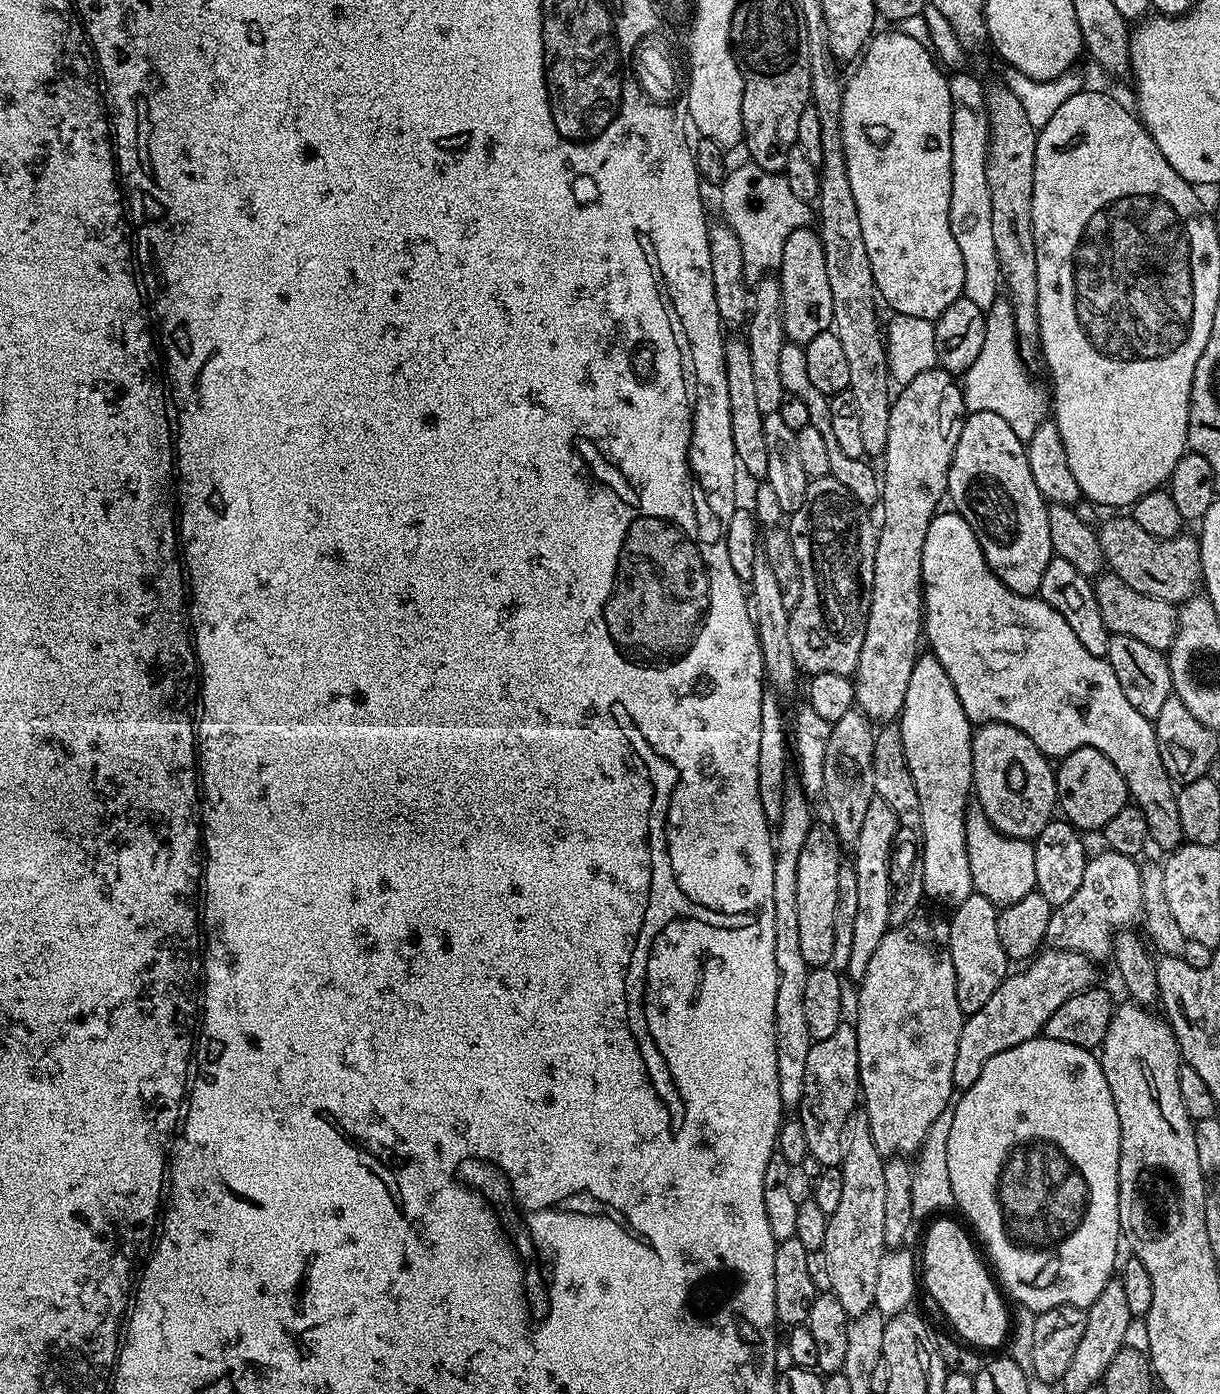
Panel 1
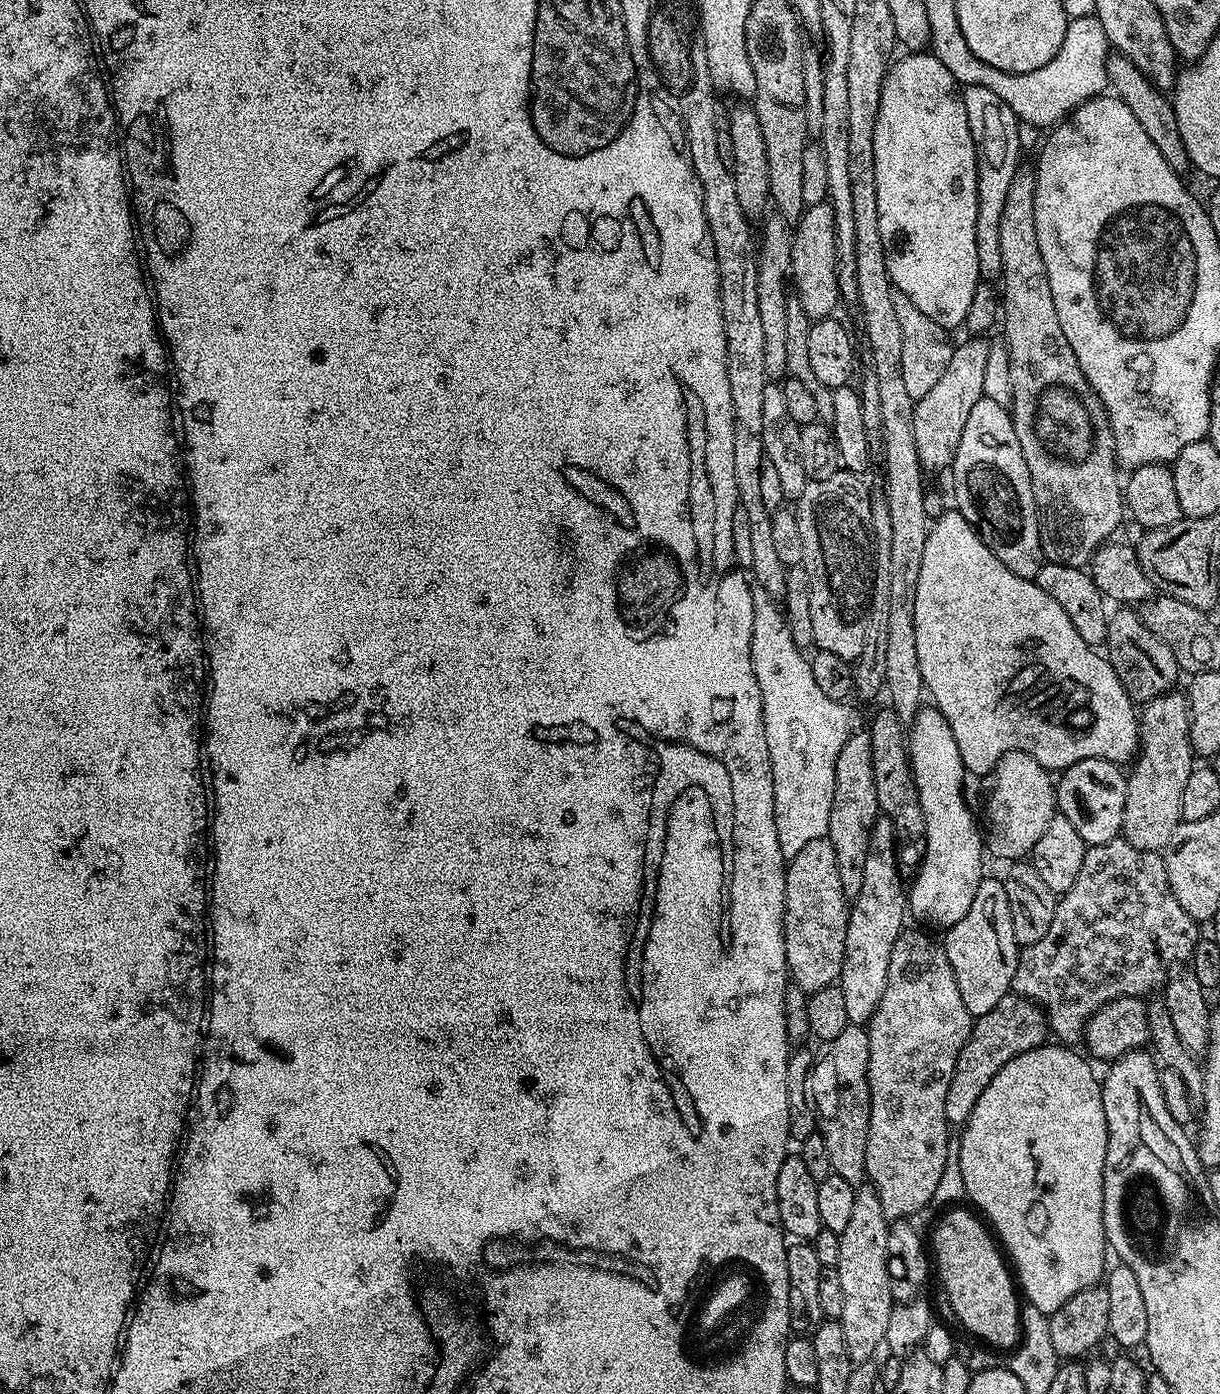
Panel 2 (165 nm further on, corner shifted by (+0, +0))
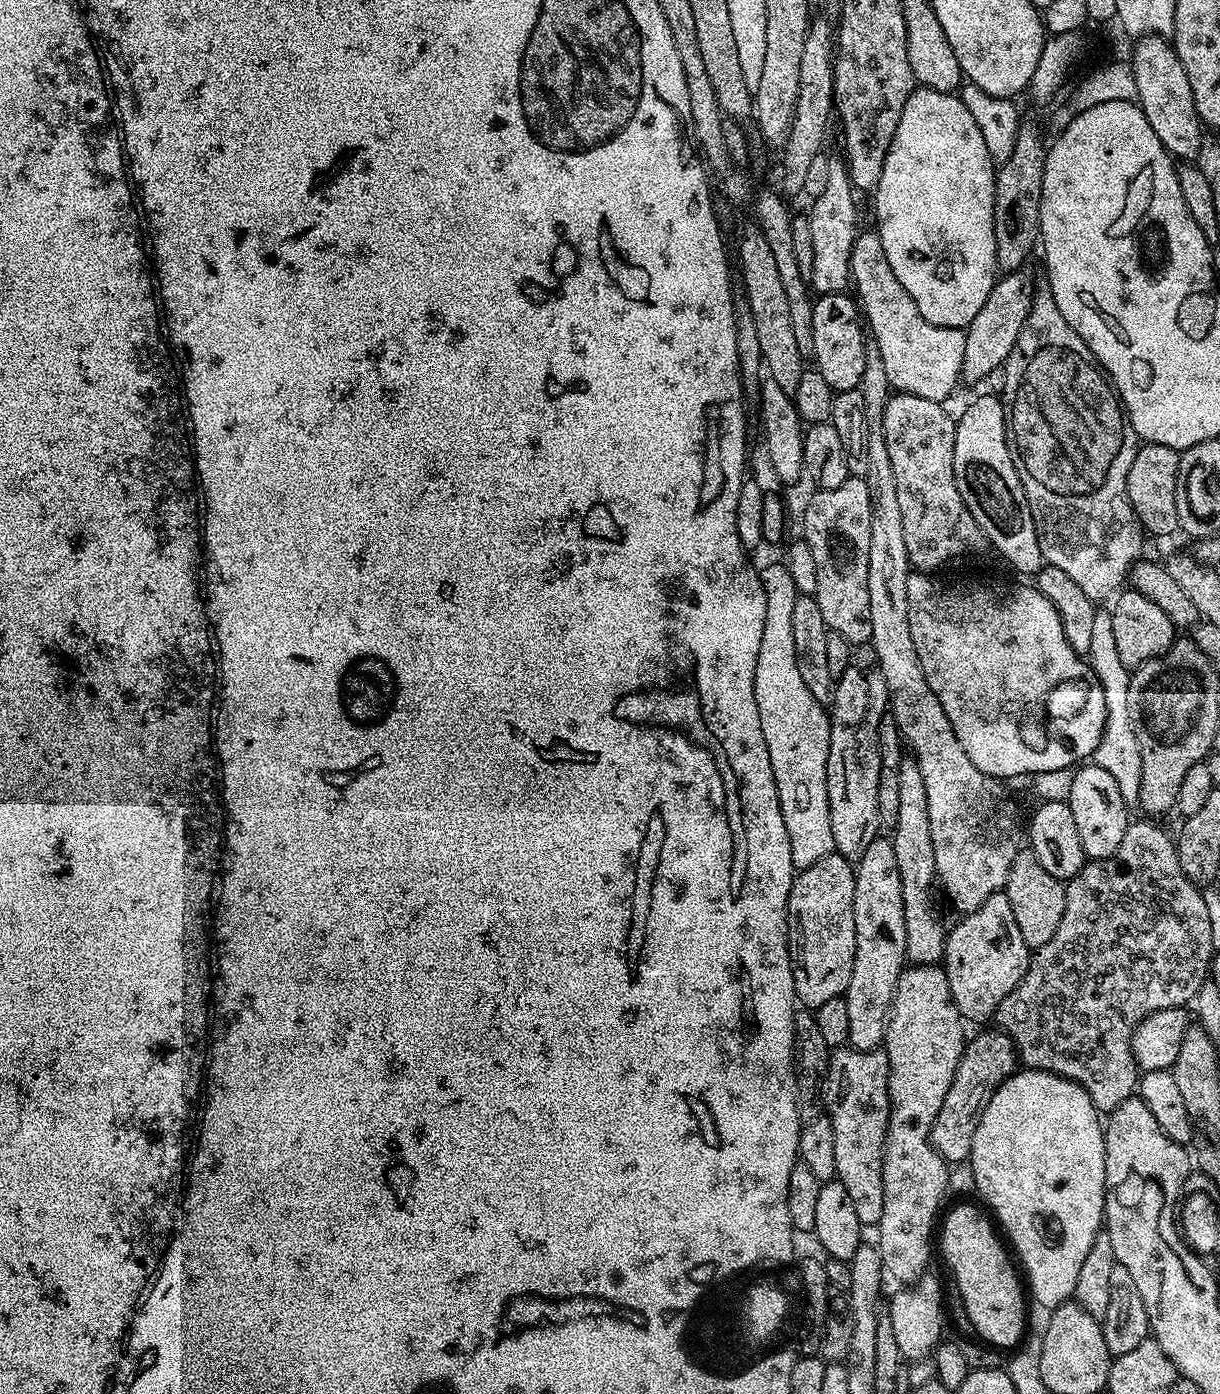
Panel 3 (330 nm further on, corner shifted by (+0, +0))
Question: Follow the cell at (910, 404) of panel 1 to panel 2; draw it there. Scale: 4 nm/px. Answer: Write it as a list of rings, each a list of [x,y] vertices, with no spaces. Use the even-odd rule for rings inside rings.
[[[968,338],[964,345],[953,347],[950,366],[946,366],[946,374],[938,378],[938,382],[926,395],[917,400],[914,410],[914,446],[918,450],[920,467],[947,469],[956,457],[958,442],[962,442],[962,430],[966,426],[966,418],[970,418],[970,410],[974,402],[984,396],[982,377],[986,371],[986,358],[990,347],[984,338]]]

